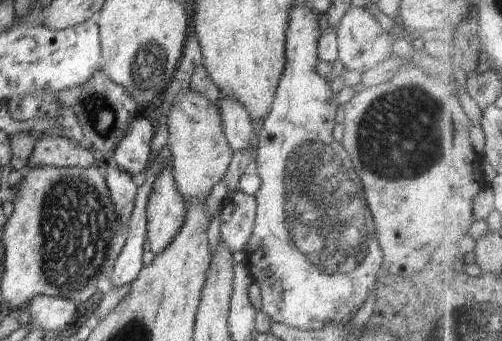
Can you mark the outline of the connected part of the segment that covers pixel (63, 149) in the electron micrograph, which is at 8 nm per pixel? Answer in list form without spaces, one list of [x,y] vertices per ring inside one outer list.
[[[60,136],[36,139],[35,148],[26,168],[90,168],[97,165],[90,149]]]

